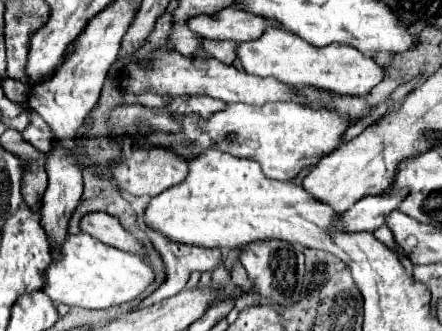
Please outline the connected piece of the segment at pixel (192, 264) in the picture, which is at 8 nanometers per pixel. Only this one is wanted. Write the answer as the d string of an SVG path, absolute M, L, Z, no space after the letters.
M148 230L148 238L152 240L154 248L158 250L164 268L166 268L166 276L162 280L162 284L158 286L158 290L154 290L150 296L146 296L136 310L140 308L148 308L164 298L170 298L174 294L178 294L178 290L182 290L190 278L192 272L212 272L216 266L220 266L224 262L224 254L222 250L206 250L206 248L198 248L198 246L178 246L176 242L166 242L166 238L162 238L162 234L154 234L152 230Z

